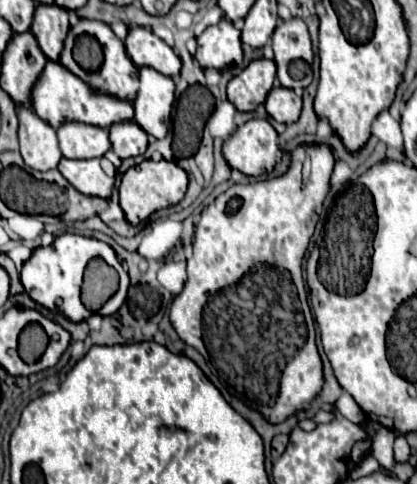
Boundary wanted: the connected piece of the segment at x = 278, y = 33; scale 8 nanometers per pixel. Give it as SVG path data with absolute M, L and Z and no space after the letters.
M293 17L289 21L279 21L279 25L273 31L271 45L275 53L279 83L299 93L312 82L313 76L306 76L303 80L291 79L291 75L287 73L287 67L293 59L303 59L307 63L314 61L312 41L309 39L309 31L303 19Z

